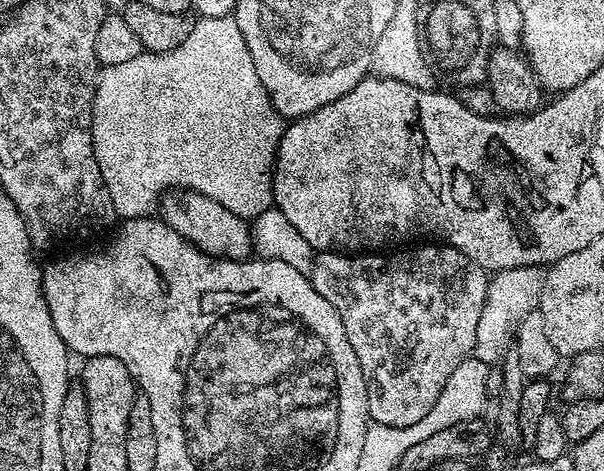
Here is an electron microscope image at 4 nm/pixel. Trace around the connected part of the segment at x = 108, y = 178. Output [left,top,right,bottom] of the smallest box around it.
[92,17,314,275]

